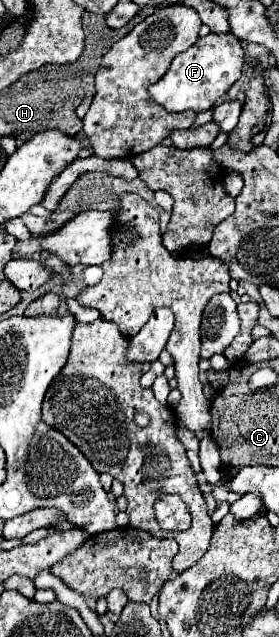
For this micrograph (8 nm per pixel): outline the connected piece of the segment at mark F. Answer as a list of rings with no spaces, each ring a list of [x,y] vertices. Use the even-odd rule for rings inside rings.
[[[208,33],[206,37],[200,37],[188,51],[180,53],[172,61],[166,75],[148,89],[150,101],[162,105],[170,113],[184,113],[188,109],[194,113],[204,113],[226,97],[228,89],[240,79],[242,65],[244,49],[232,33]]]

